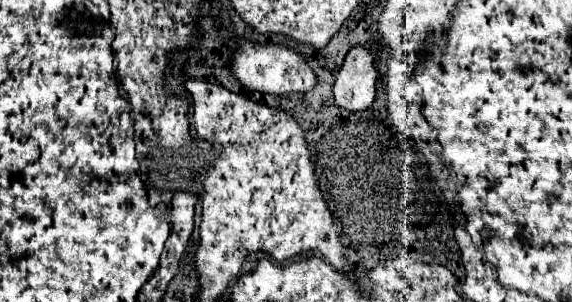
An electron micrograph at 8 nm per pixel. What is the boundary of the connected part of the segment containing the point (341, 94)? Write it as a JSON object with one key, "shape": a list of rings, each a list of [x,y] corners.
{"shape":[[[353,46],[337,74],[333,96],[345,110],[365,110],[377,90],[377,56],[367,46]]]}

